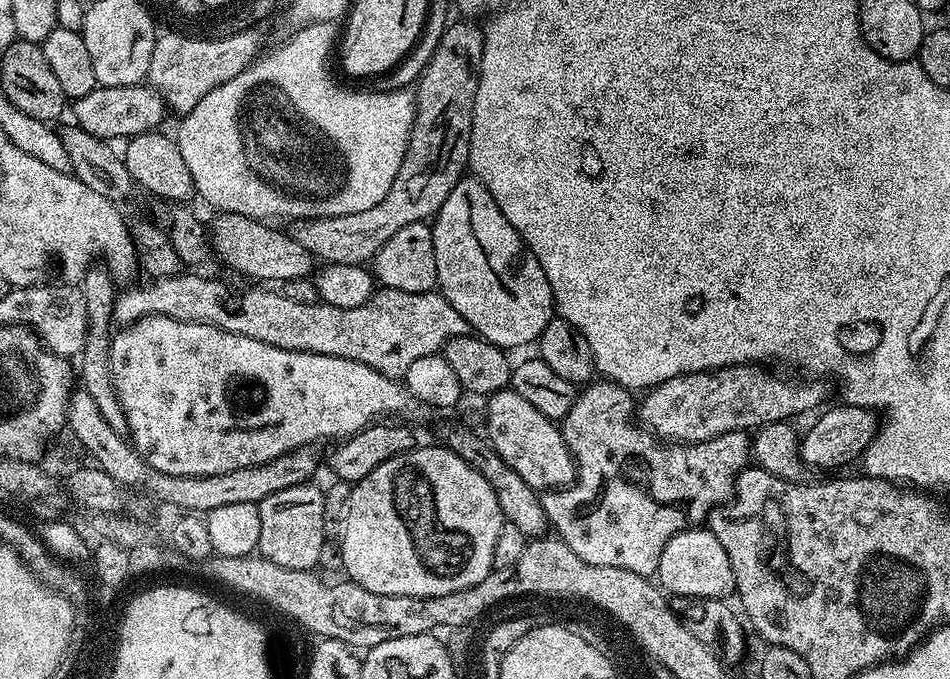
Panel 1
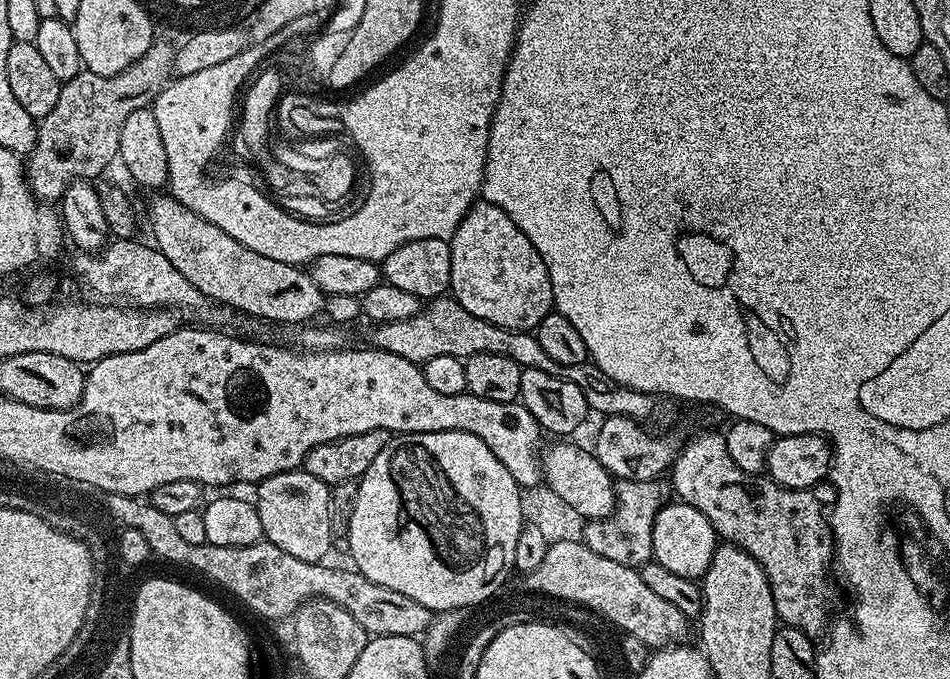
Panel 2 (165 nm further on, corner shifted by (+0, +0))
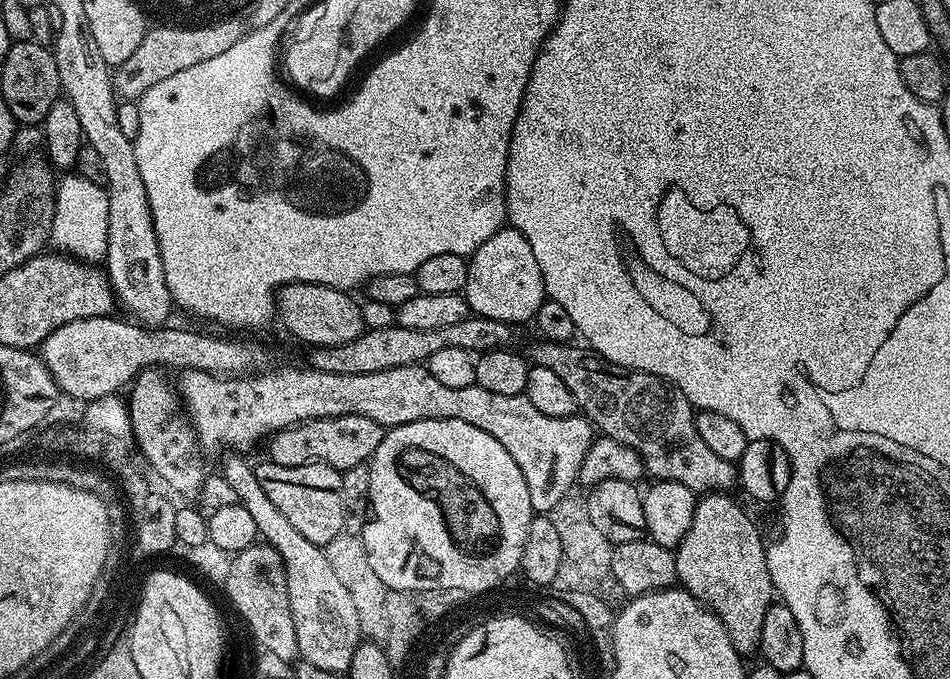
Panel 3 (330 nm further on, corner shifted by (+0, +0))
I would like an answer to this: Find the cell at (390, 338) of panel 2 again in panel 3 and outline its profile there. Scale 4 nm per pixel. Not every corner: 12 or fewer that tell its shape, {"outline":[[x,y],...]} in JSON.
{"outline":[[543,338],[600,436],[656,480],[697,494],[737,487],[737,465],[702,442],[673,384]]}

